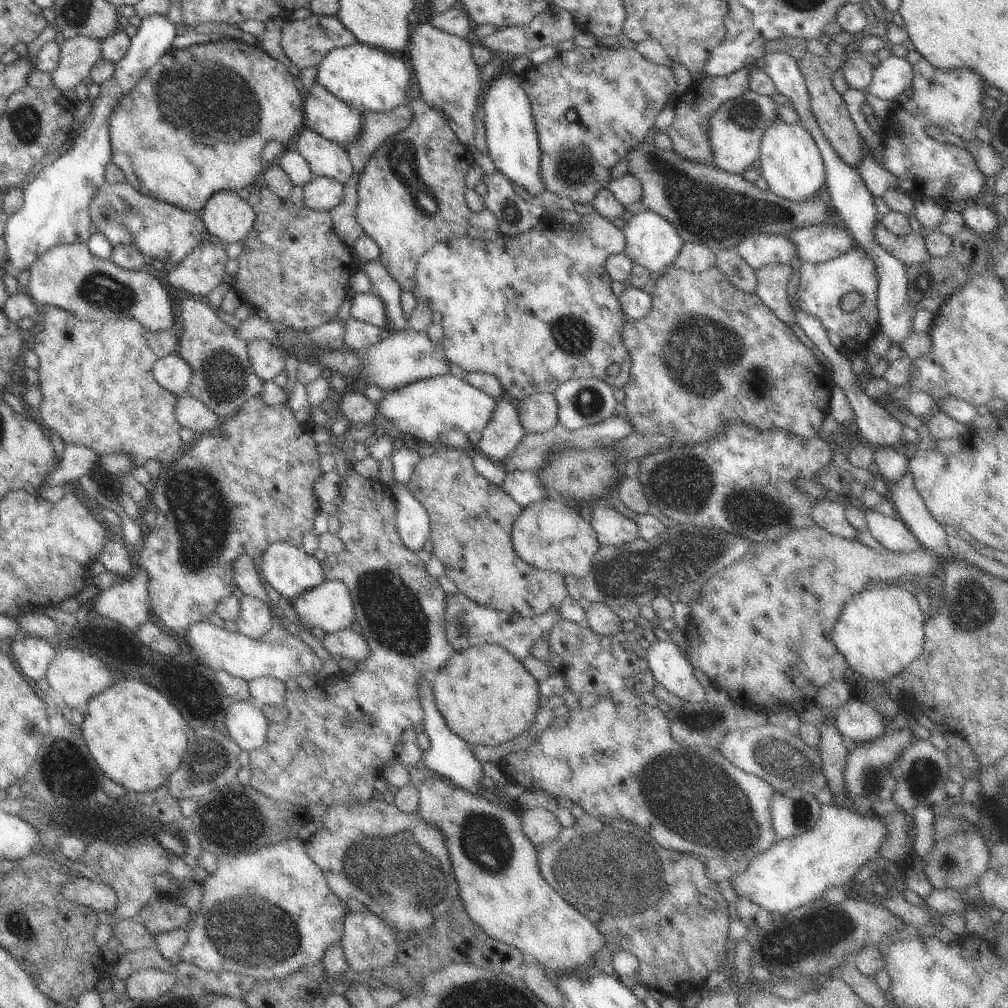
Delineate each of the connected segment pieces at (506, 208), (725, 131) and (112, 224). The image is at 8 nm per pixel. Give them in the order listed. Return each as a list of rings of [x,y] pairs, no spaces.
[[[500,170],[494,174],[484,174],[482,182],[486,184],[487,193],[483,203],[498,219],[498,233],[507,238],[534,228],[538,220],[551,213],[539,202],[526,202],[512,188],[512,180]]]
[[[748,91],[738,98],[725,102],[718,108],[718,112],[710,118],[710,146],[714,154],[713,165],[721,171],[742,175],[744,170],[750,169],[759,160],[759,146],[768,125],[767,119],[774,117],[778,120],[778,96],[760,95]]]
[[[126,180],[118,184],[104,181],[89,208],[94,228],[105,234],[113,249],[118,244],[136,244],[149,261],[162,260],[168,268],[177,265],[194,247],[203,242],[202,232],[205,226],[199,213],[182,210],[178,206],[140,194]]]

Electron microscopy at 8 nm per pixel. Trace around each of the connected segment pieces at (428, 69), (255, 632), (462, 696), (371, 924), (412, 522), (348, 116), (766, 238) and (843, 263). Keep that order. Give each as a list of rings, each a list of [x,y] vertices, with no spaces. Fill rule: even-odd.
[[[422,20],[413,27],[411,32],[410,57],[424,102],[432,108],[442,110],[460,142],[470,152],[476,152],[474,114],[481,108],[480,99],[483,93],[480,90],[480,74],[482,70],[472,60],[472,51],[467,38],[438,30],[429,22]]]
[[[243,596],[240,600],[240,612],[235,618],[238,630],[244,636],[258,639],[268,634],[272,628],[272,609],[260,598]]]
[[[497,644],[471,646],[446,660],[434,676],[433,692],[446,724],[471,745],[500,746],[533,727],[539,711],[539,682]]]
[[[348,911],[341,944],[349,970],[356,972],[356,974],[372,974],[375,970],[390,966],[396,960],[397,940],[395,933],[394,928],[388,926],[384,920],[370,911]]]
[[[402,484],[390,486],[396,500],[396,528],[404,546],[414,554],[428,548],[431,533],[430,515],[414,493]]]
[[[316,80],[304,97],[305,127],[345,149],[360,138],[362,109],[348,106]]]
[[[755,234],[742,241],[738,254],[756,271],[768,264],[790,263],[796,256],[796,246],[786,234]]]
[[[850,249],[822,263],[802,263],[800,267],[800,285],[795,293],[795,306],[800,306],[806,314],[818,318],[826,328],[830,340],[844,355],[860,358],[868,352],[870,340],[874,337],[874,324],[878,324],[877,292],[880,276],[875,262],[862,249]],[[857,292],[864,302],[856,310],[842,310],[842,298],[846,294]]]

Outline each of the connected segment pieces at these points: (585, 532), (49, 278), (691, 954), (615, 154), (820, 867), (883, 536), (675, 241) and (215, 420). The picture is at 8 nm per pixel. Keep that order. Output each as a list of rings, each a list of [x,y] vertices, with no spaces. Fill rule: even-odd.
[[[546,498],[525,506],[512,527],[511,539],[516,554],[543,571],[582,578],[592,568],[594,554],[600,548],[596,531],[577,508]]]
[[[76,243],[52,246],[44,254],[40,254],[38,260],[29,268],[29,281],[26,293],[41,308],[42,306],[58,306],[62,310],[72,312],[74,316],[88,322],[96,320],[122,320],[122,318],[136,318],[146,330],[156,332],[158,330],[172,329],[174,324],[174,310],[170,304],[170,298],[164,280],[154,276],[146,270],[126,270],[114,264],[111,259],[102,259],[93,255],[87,243]]]
[[[588,814],[577,819],[574,826],[563,828],[556,840],[535,846],[534,850],[542,878],[598,930],[614,931],[602,934],[607,943],[594,956],[597,969],[618,976],[612,958],[616,952],[626,950],[638,958],[640,966],[632,976],[618,976],[624,986],[631,989],[642,984],[664,996],[679,998],[703,986],[711,972],[722,969],[727,960],[725,944],[730,914],[718,883],[706,874],[705,861],[698,862],[698,856],[660,846],[633,822],[622,819],[600,822]]]
[[[596,46],[576,48],[550,58],[539,65],[532,65],[523,72],[522,90],[533,105],[533,119],[538,144],[544,188],[559,197],[586,205],[593,204],[596,194],[612,182],[611,171],[630,150],[642,146],[646,133],[655,126],[658,113],[676,94],[676,81],[671,68],[652,64],[640,52],[628,47],[613,50]]]
[[[824,804],[818,824],[789,839],[776,840],[770,850],[758,855],[750,866],[731,880],[734,892],[770,913],[786,914],[823,898],[828,888],[846,888],[854,883],[860,868],[881,856],[888,828],[875,811],[860,813],[846,807]]]
[[[867,511],[866,520],[866,529],[889,552],[914,553],[923,549],[919,540],[898,517]]]
[[[652,211],[633,214],[624,226],[623,232],[626,238],[626,248],[623,253],[633,264],[644,266],[653,277],[665,273],[673,266],[685,243],[678,230],[668,220],[664,220],[664,217]]]
[[[185,393],[178,396],[175,417],[181,427],[190,428],[198,436],[210,435],[221,425],[221,419],[212,410],[208,410],[202,402],[194,400]]]

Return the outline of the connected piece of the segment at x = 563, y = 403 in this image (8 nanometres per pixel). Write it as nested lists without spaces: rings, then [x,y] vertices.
[[[572,379],[554,393],[558,404],[558,424],[575,431],[596,426],[616,410],[613,388],[605,380]]]

